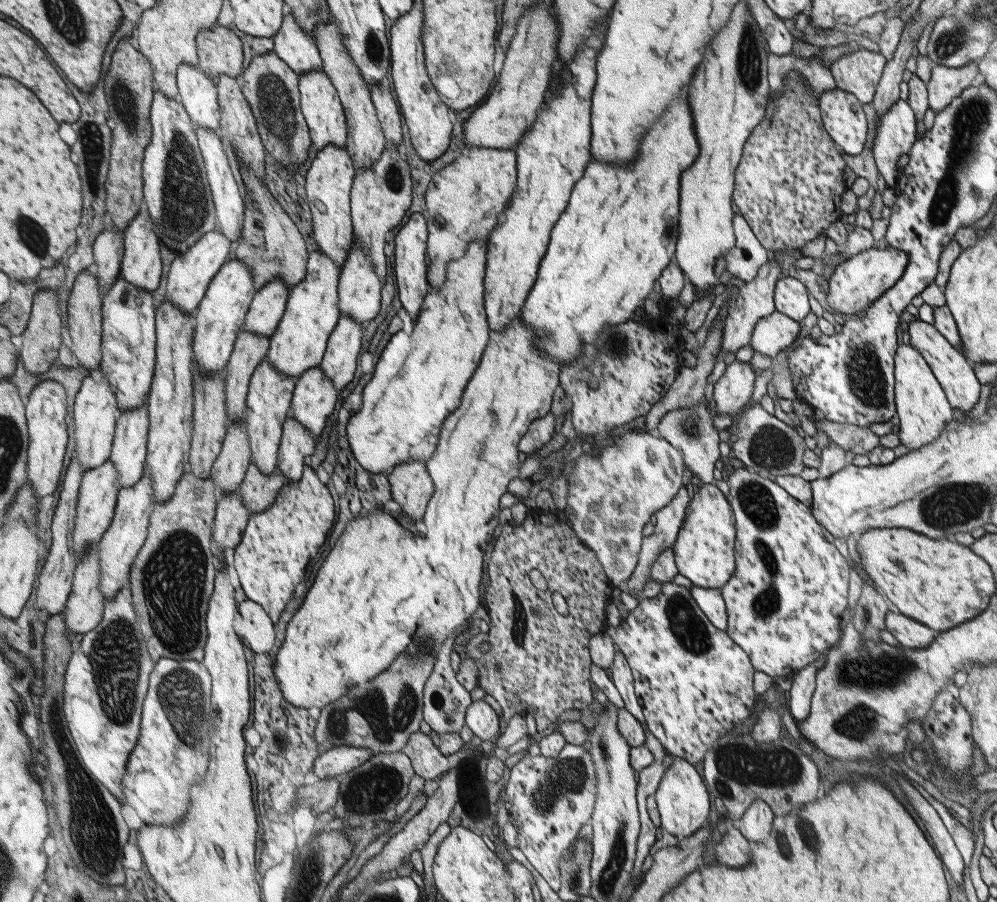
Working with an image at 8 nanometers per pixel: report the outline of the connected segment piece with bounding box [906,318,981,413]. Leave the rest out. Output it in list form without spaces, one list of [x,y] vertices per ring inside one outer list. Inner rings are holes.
[[[916,318],[908,324],[906,331],[908,342],[924,354],[926,362],[932,362],[931,370],[936,370],[936,378],[942,384],[943,390],[947,393],[952,406],[960,409],[964,413],[972,410],[976,406],[976,402],[980,400],[980,381],[976,380],[972,366],[968,364],[968,360],[964,358],[964,354],[960,354],[952,344],[936,330],[933,324],[928,324],[923,320]]]

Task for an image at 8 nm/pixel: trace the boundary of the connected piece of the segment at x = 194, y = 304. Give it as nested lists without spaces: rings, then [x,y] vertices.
[[[212,231],[204,235],[189,251],[179,253],[172,263],[168,277],[166,300],[176,303],[185,313],[196,313],[207,297],[212,282],[219,276],[230,256],[234,241],[222,231]]]

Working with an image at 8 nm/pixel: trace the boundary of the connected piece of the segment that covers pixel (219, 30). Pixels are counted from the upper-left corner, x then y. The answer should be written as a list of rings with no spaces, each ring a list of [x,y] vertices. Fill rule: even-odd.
[[[220,24],[220,26],[215,26],[214,30],[204,30],[200,34],[198,42],[201,56],[199,66],[202,70],[206,70],[211,78],[219,81],[224,74],[228,74],[232,78],[244,75],[244,58],[246,58],[244,42],[232,28],[226,28],[226,26]]]

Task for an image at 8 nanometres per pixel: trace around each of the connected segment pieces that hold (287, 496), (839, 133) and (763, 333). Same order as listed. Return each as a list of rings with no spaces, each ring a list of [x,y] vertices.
[[[310,464],[304,478],[289,482],[270,510],[253,514],[243,542],[236,549],[235,568],[244,582],[247,596],[262,604],[275,624],[289,608],[296,588],[306,580],[306,570],[312,558],[326,546],[336,518],[336,498]]]
[[[836,88],[820,94],[819,106],[822,108],[823,125],[835,145],[842,150],[843,153],[852,156],[863,153],[869,145],[866,143],[868,120],[866,120],[866,114],[864,114],[864,110],[862,110],[862,104],[860,104],[854,96],[850,98],[848,91]]]
[[[775,310],[770,316],[761,318],[754,327],[750,346],[756,352],[774,358],[796,343],[801,325],[801,322]]]

